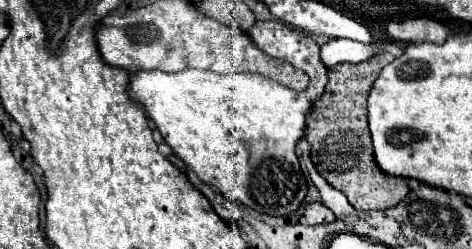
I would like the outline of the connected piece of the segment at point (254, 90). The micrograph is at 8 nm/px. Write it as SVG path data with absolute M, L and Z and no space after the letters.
M279 20L255 22L247 34L261 52L305 70L305 74L309 76L309 86L303 92L295 92L257 74L213 74L203 70L181 70L175 74L167 74L159 70L139 70L129 74L127 92L137 106L143 106L147 118L155 122L165 144L173 148L173 154L183 160L183 164L193 170L205 184L219 190L225 198L237 204L245 204L247 208L253 208L261 214L289 216L301 206L307 194L307 182L295 156L295 144L299 138L303 138L305 118L313 100L317 100L317 96L321 96L321 92L325 90L327 66L321 62L319 46L311 36L301 34L299 30Z

